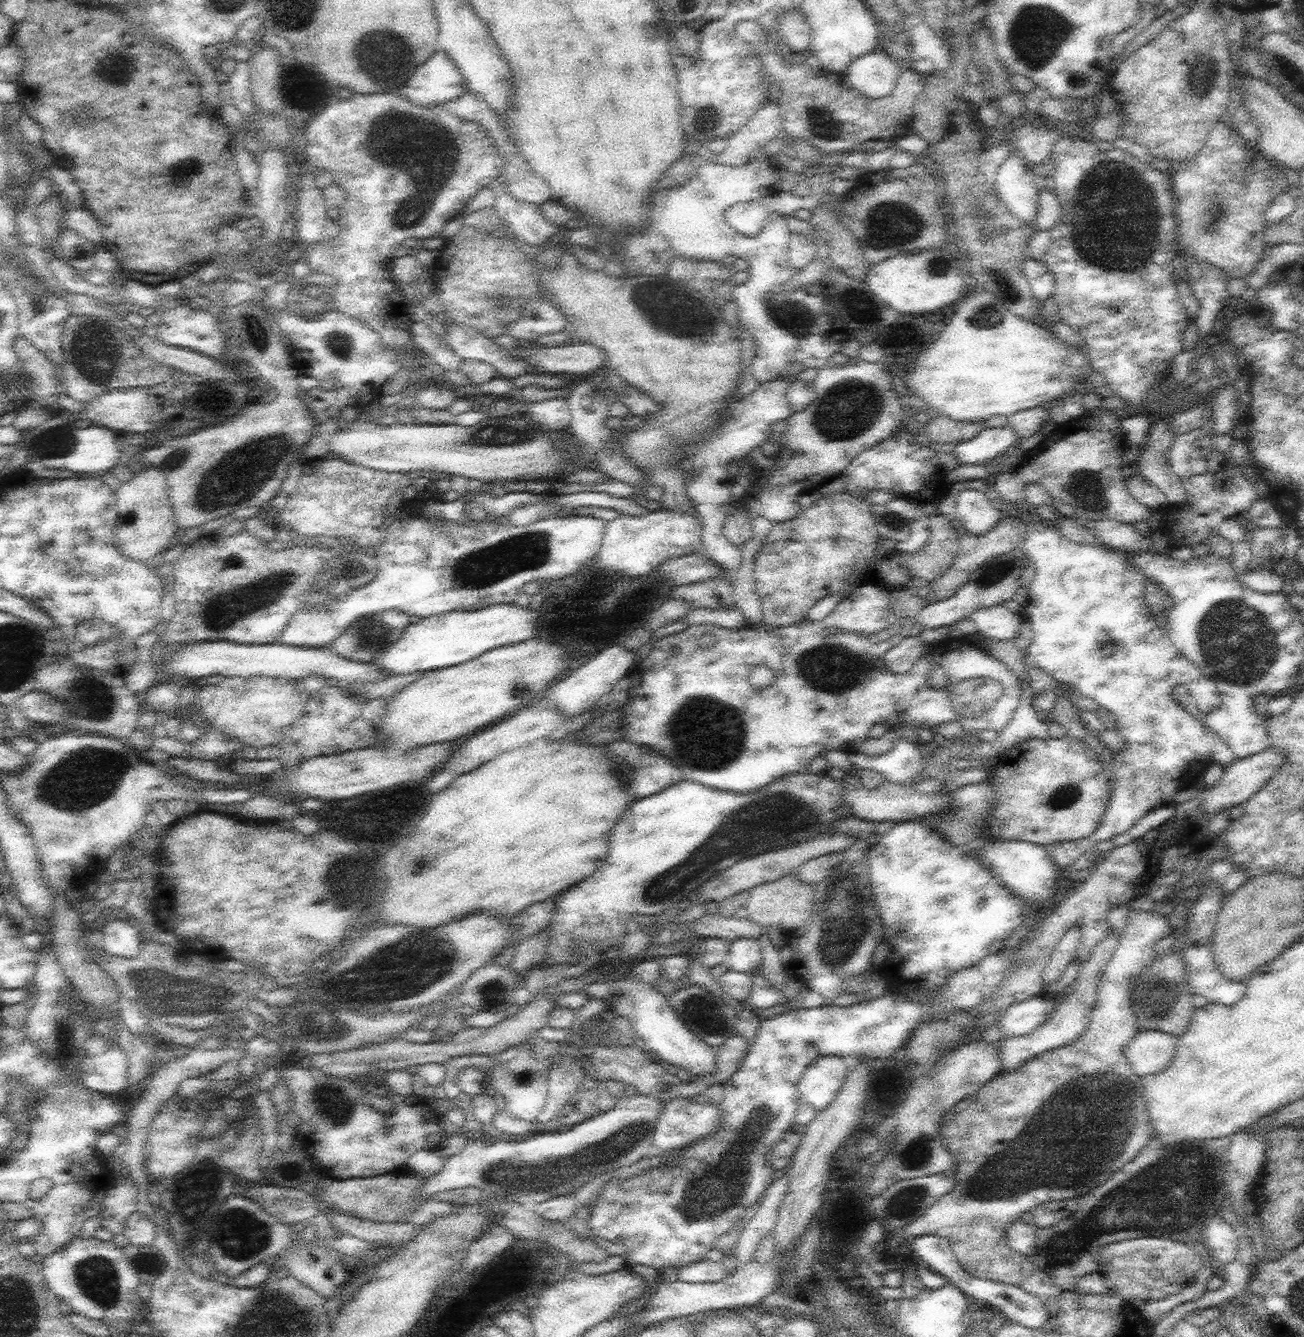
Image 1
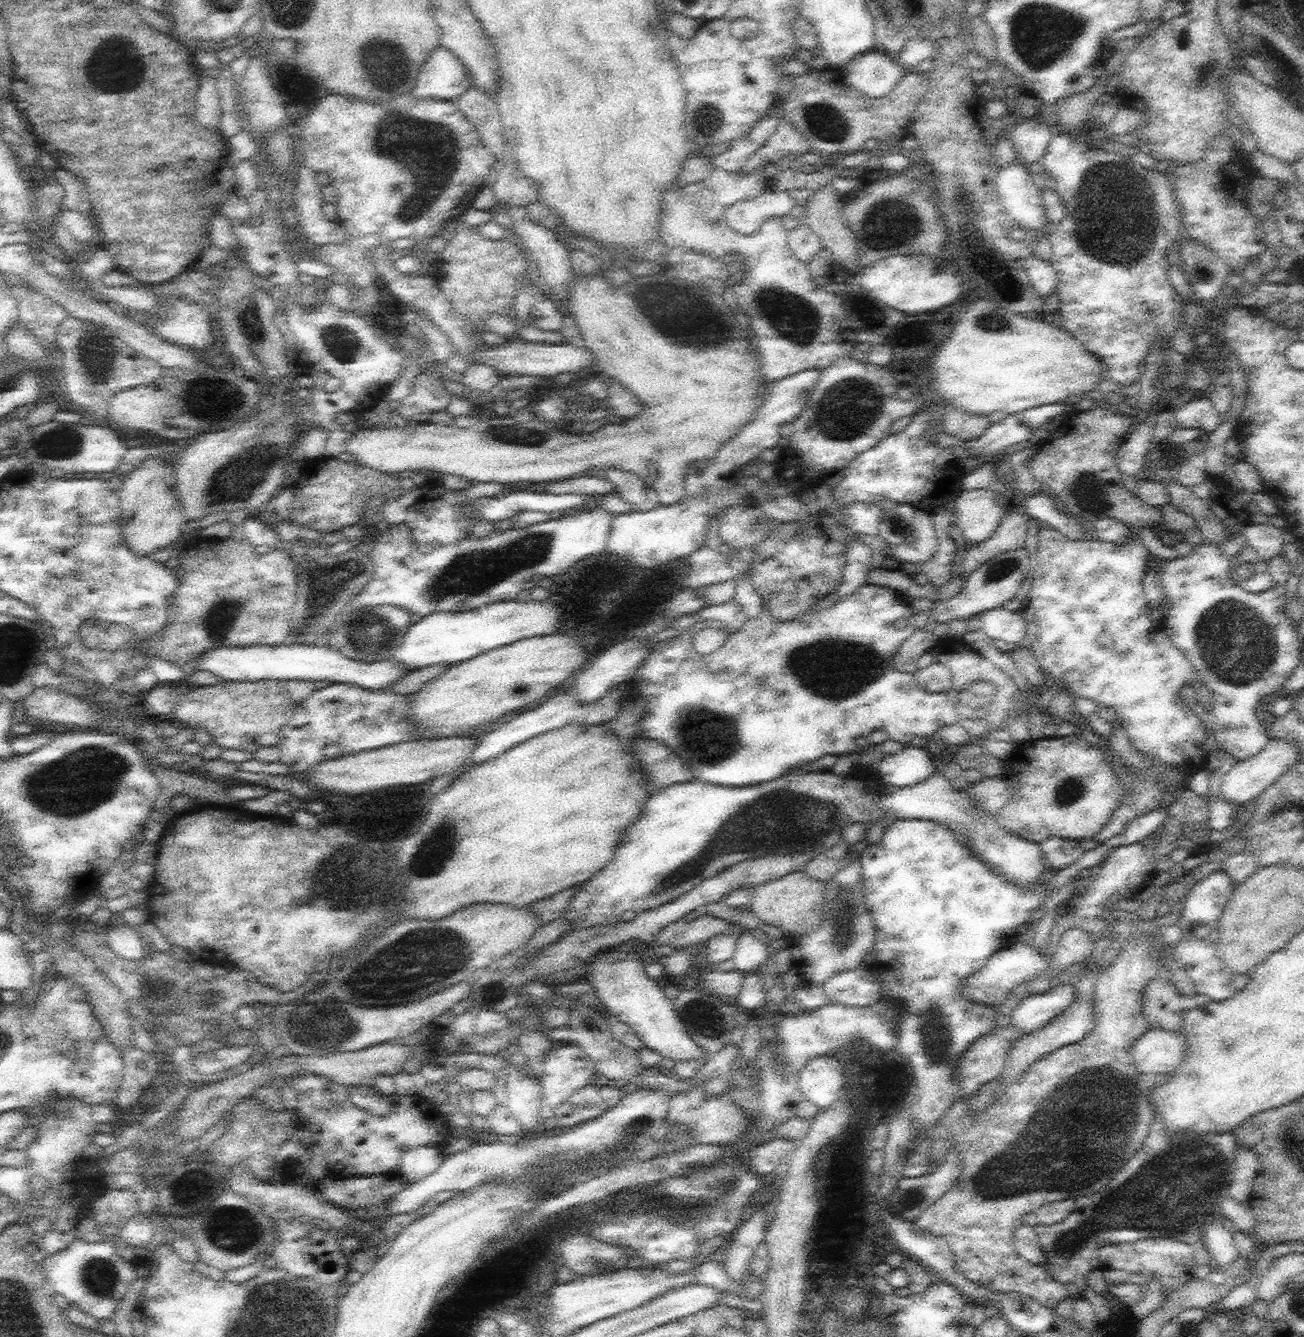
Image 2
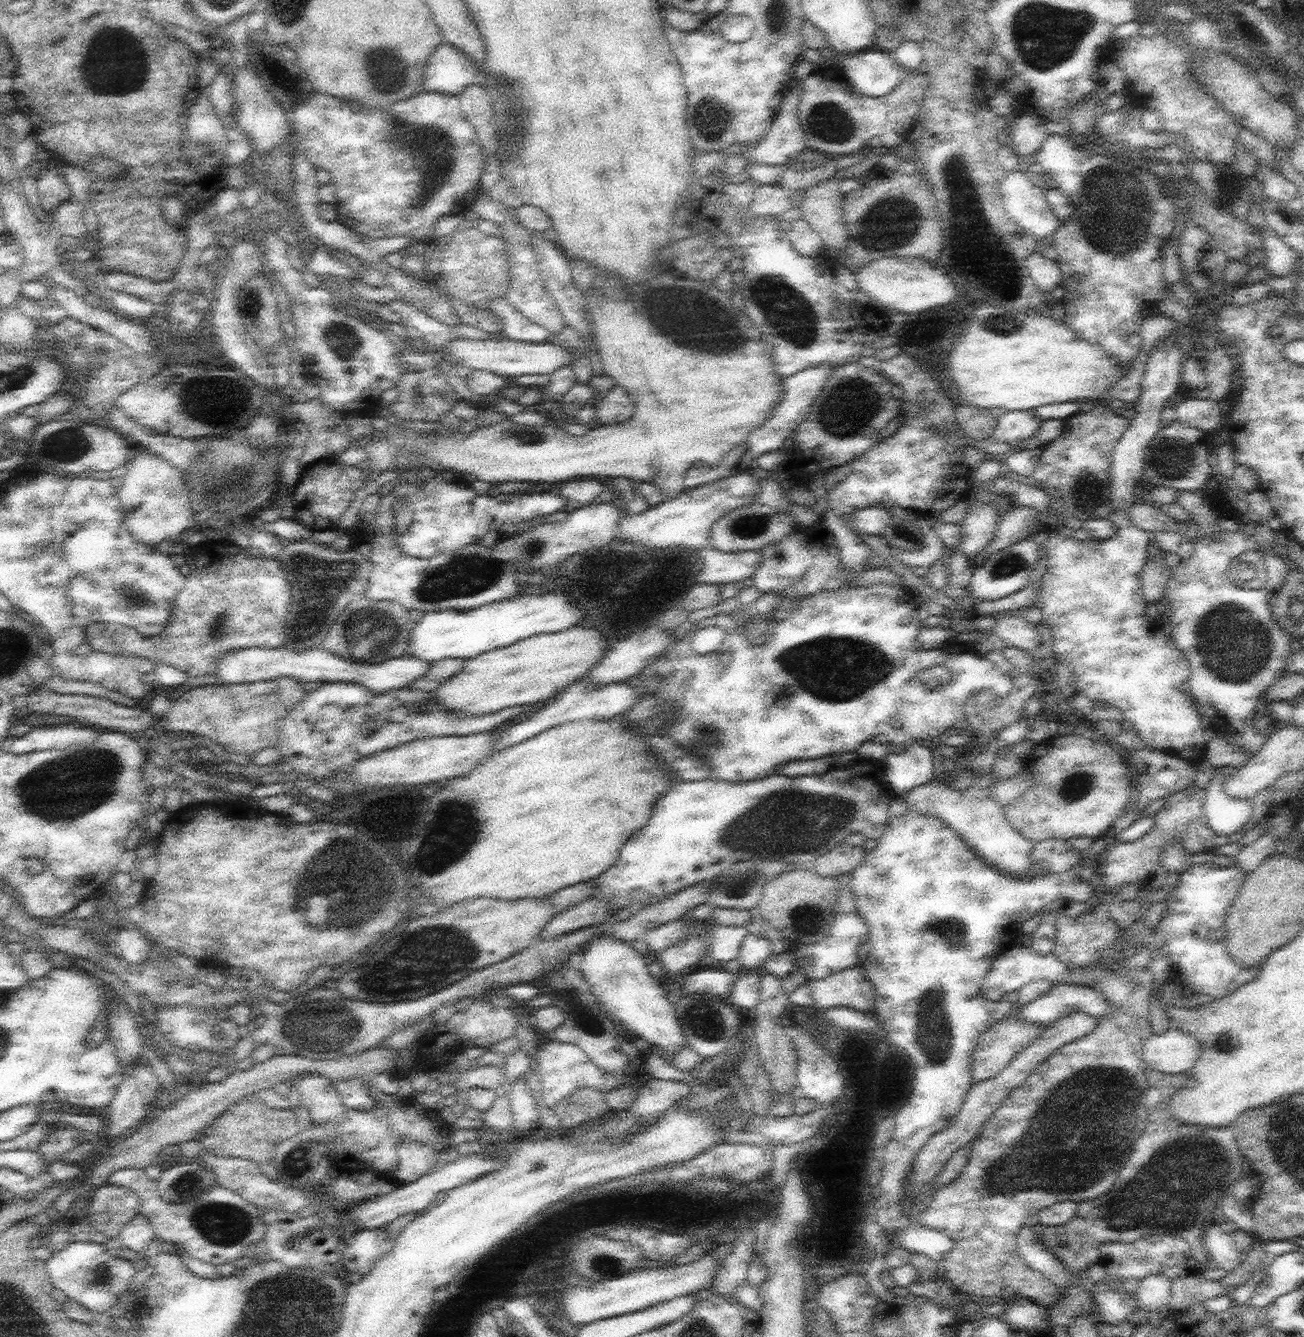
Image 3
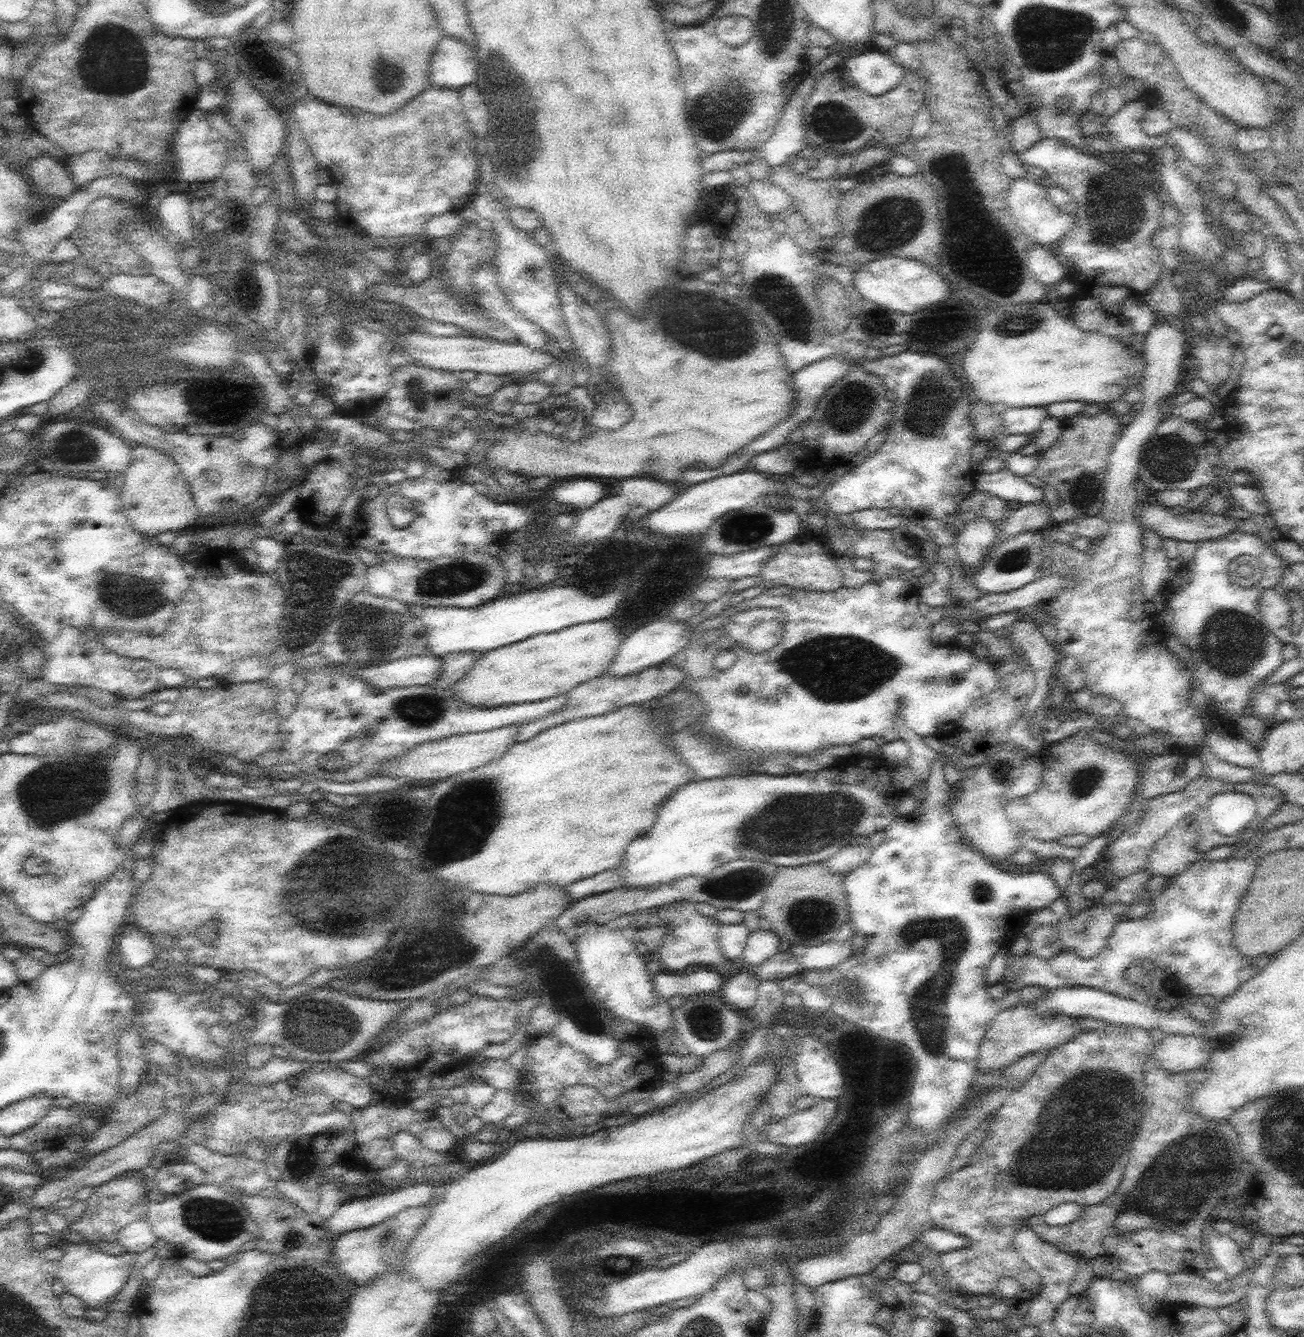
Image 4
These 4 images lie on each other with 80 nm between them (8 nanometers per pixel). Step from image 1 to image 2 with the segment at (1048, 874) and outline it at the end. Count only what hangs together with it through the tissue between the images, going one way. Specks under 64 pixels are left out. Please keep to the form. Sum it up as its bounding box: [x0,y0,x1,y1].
[877,768,1049,889]

